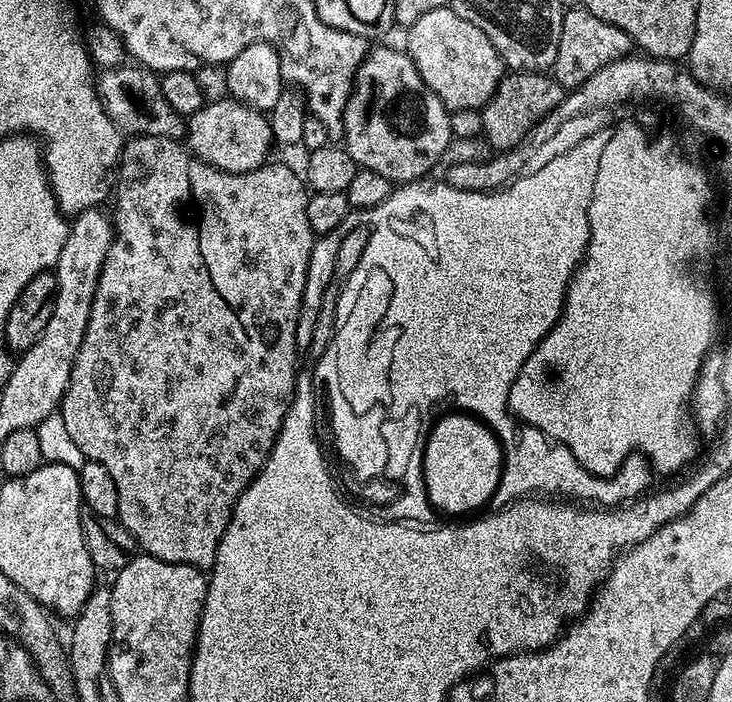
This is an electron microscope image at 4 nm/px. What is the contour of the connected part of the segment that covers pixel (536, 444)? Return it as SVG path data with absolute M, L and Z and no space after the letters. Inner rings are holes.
M525 427L523 431L524 437L521 438L520 445L509 456L507 453L506 459L503 461L500 470L500 481L490 501L493 509L507 508L508 505L516 503L517 500L531 497L533 494L543 494L548 498L563 498L568 502L584 502L580 500L589 500L592 506L620 506L636 498L636 488L640 488L640 476L649 476L654 472L651 463L632 464L632 468L625 468L621 464L619 472L611 478L595 476L590 470L582 467L578 462L578 458L574 458L574 454L566 445L557 444L556 441L549 440L537 428Z

